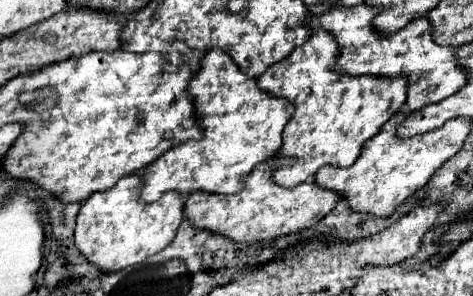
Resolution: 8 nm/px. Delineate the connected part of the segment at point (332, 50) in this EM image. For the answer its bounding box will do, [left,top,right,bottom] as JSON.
[257,32,405,188]

